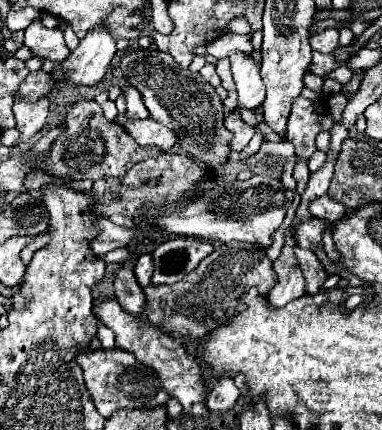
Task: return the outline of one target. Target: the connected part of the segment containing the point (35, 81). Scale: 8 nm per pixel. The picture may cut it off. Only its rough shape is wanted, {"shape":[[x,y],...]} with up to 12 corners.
{"shape":[[30,72],[16,96],[38,100],[54,86],[52,74]]}

